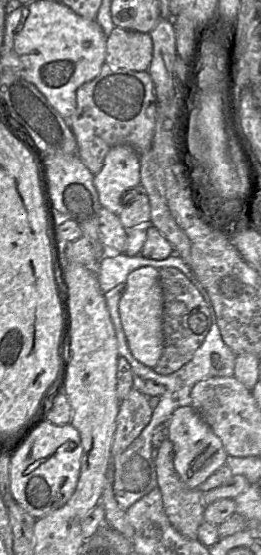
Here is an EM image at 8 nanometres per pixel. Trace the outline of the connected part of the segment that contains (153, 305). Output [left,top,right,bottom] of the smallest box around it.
[118,266,164,368]

